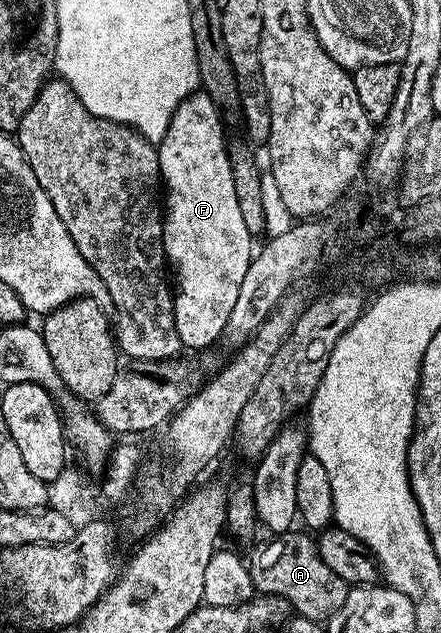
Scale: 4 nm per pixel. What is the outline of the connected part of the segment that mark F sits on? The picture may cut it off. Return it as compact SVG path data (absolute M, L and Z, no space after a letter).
M204 93L189 95L174 113L169 129L157 147L163 191L167 196L167 206L163 211L163 241L168 266L177 270L173 307L177 309L175 329L182 345L213 343L224 336L225 320L231 317L231 309L235 309L241 278L247 273L251 258L251 236L239 210L239 200L235 197L235 177L231 175L227 136L221 121L222 112L211 97Z

